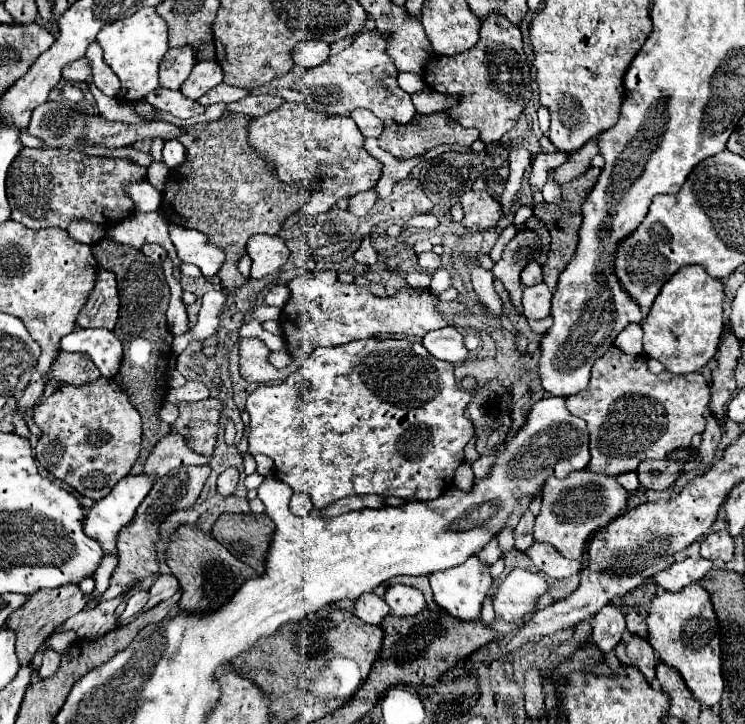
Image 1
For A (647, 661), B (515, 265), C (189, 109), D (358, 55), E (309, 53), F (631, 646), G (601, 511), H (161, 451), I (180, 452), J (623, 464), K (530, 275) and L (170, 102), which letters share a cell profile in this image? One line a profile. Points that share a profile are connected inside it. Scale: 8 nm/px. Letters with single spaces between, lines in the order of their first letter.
A F
B
C L
D
E
G
H I
J
K

